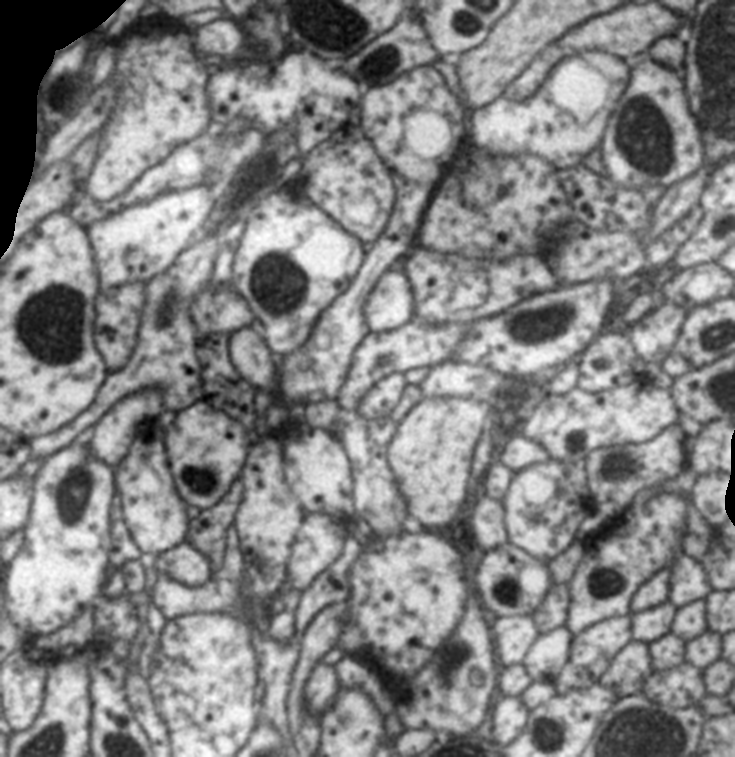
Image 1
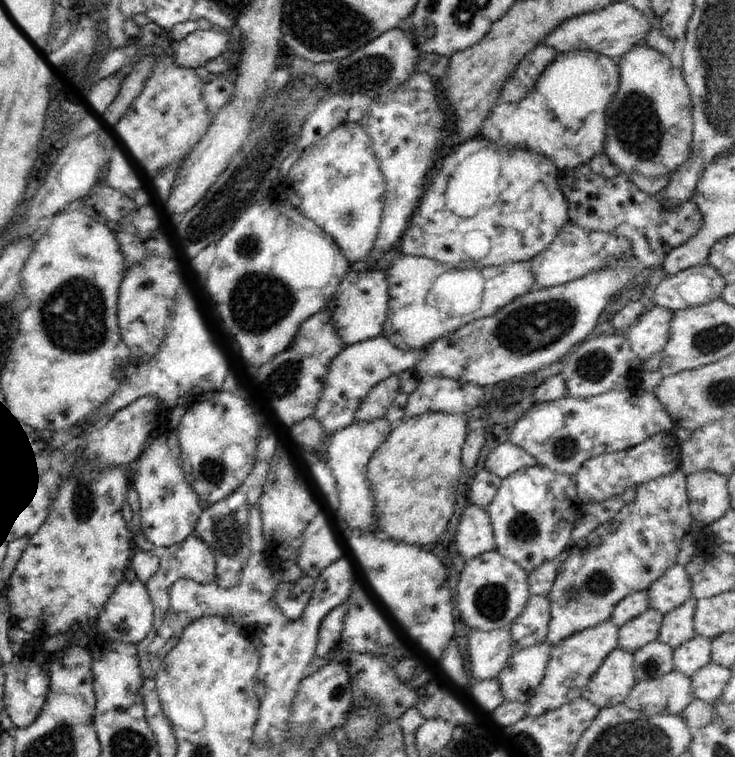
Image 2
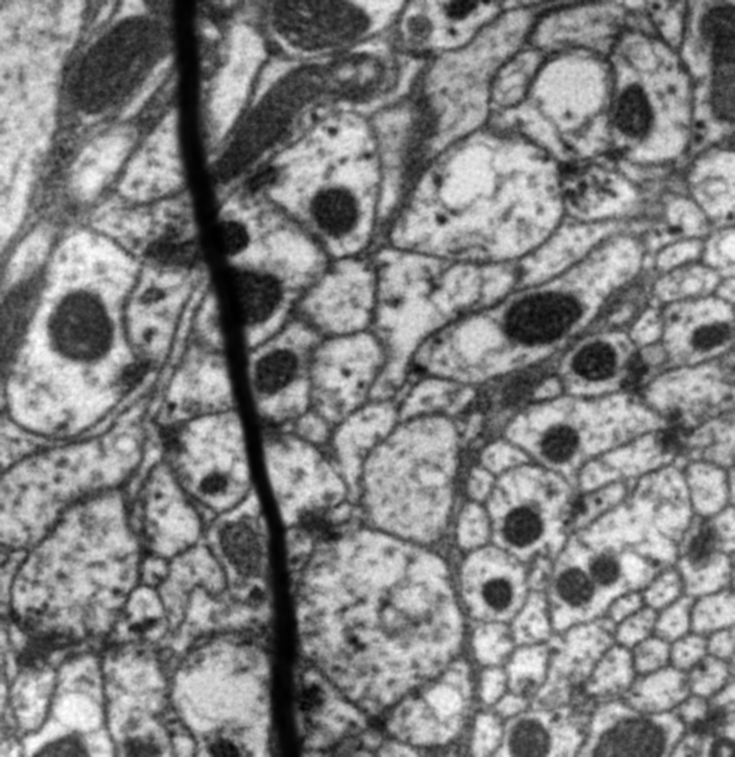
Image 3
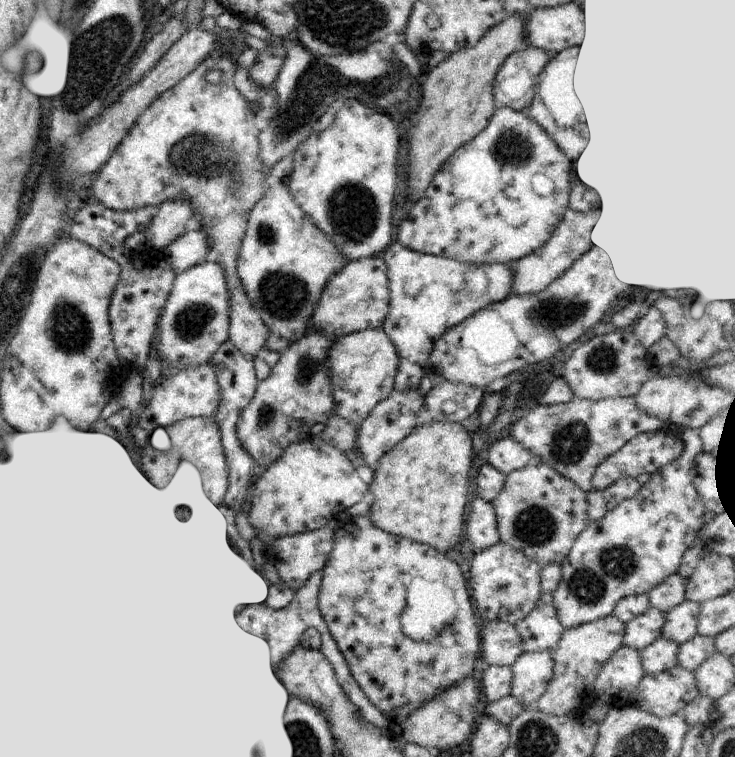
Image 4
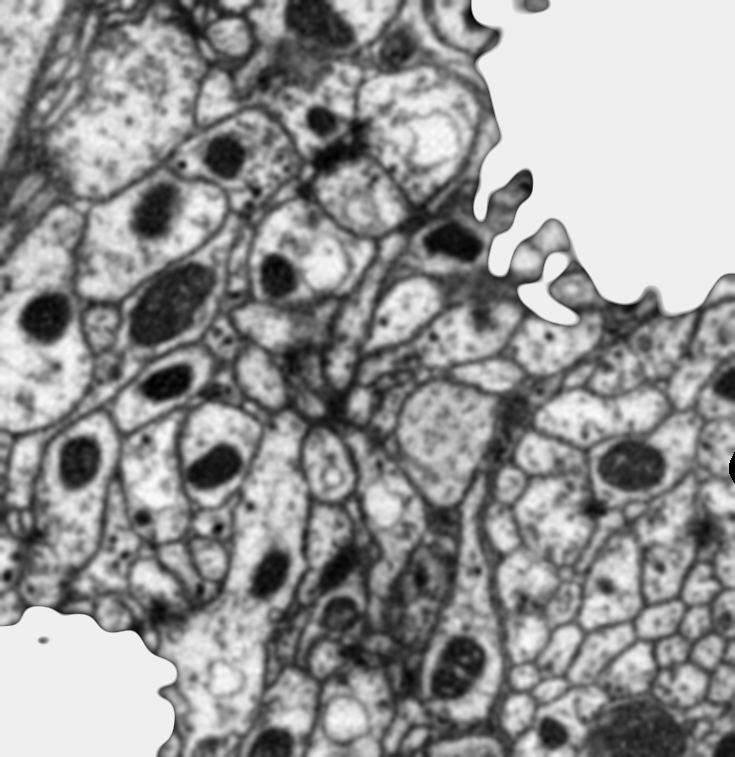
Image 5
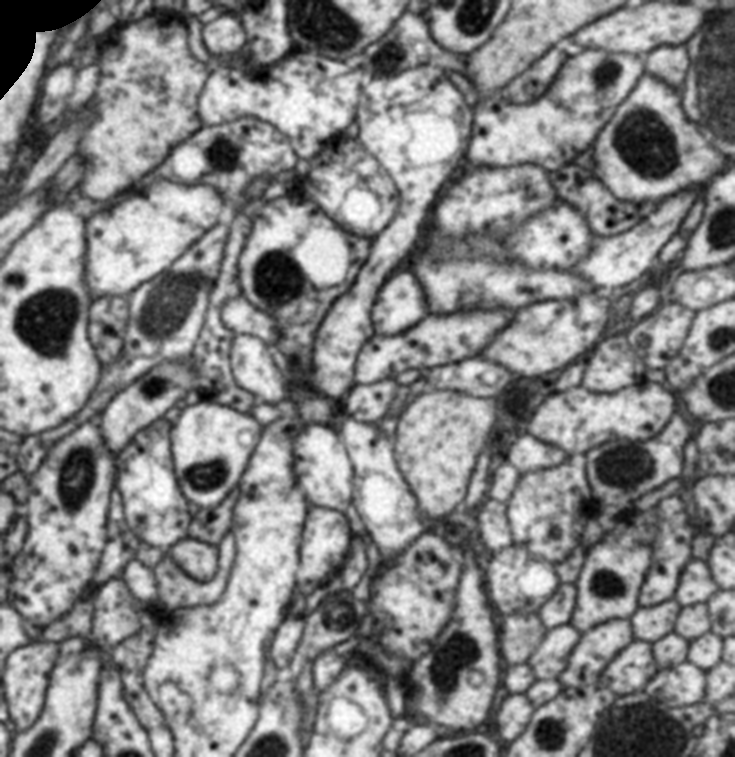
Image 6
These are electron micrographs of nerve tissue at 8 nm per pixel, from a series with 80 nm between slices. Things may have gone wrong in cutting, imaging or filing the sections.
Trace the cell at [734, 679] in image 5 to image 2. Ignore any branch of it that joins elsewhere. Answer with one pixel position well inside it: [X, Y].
[707, 684]

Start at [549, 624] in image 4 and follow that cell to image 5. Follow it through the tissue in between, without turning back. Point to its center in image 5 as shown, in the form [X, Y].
[562, 609]

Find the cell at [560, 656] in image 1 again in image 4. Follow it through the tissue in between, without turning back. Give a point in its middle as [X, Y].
[533, 672]

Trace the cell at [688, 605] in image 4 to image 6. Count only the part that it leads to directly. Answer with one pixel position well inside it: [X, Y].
[694, 621]

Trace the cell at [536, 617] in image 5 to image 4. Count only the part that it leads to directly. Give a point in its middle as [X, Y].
[501, 646]

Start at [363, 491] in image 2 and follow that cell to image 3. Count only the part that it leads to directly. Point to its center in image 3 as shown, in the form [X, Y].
[353, 438]

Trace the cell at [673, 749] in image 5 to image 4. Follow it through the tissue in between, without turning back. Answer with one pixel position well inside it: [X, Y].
[633, 747]

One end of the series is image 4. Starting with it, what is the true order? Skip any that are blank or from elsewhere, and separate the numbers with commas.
4, 3, 2, 1, 6, 5

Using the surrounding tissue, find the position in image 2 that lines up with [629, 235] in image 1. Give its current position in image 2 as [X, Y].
[624, 239]

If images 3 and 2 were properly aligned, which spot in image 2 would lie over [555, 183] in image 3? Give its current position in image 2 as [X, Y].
[557, 185]

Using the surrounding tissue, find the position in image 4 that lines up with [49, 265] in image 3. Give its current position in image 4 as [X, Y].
[31, 267]

